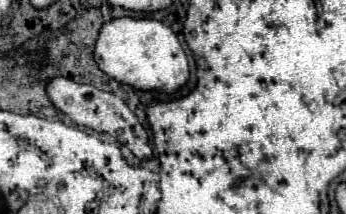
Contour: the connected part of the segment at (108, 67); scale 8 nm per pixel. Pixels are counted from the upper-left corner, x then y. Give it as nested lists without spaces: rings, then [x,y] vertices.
[[[121,16],[105,22],[95,44],[95,62],[107,76],[137,90],[175,92],[189,78],[187,56],[177,36],[171,28],[153,18]]]

